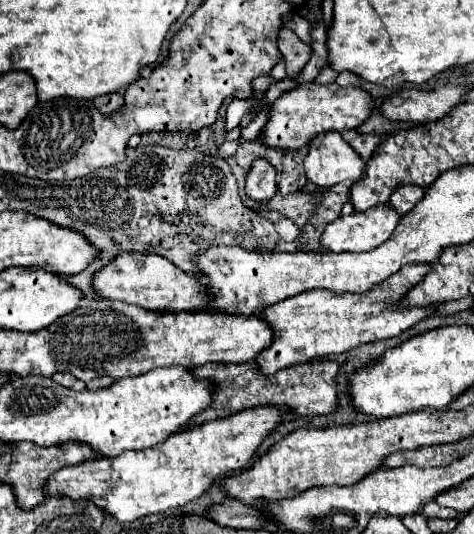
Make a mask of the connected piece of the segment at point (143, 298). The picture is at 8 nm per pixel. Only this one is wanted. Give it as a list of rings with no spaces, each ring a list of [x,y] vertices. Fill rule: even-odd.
[[[122,252],[114,260],[110,260],[104,268],[100,268],[92,278],[92,290],[108,300],[120,300],[128,304],[136,304],[150,312],[184,312],[184,310],[204,310],[210,304],[206,288],[198,290],[198,278],[188,276],[180,268],[176,268],[170,260],[164,260],[156,254],[136,254]]]

